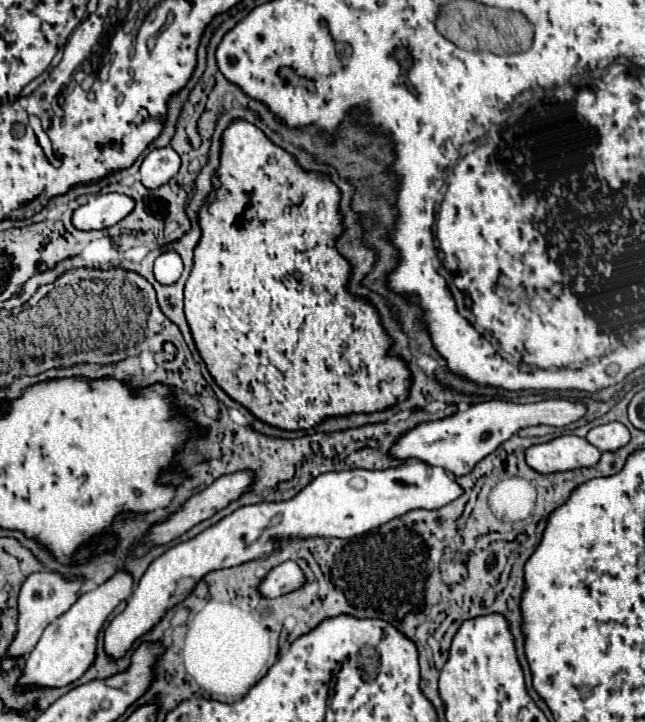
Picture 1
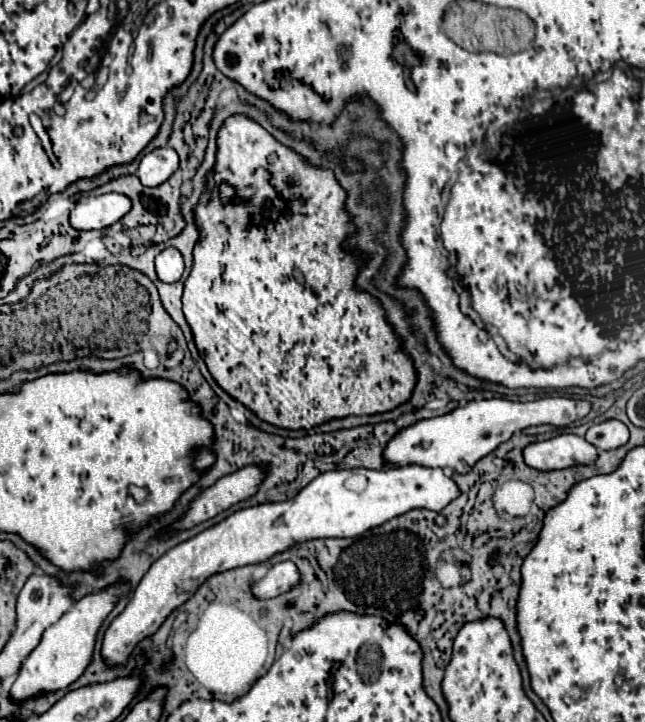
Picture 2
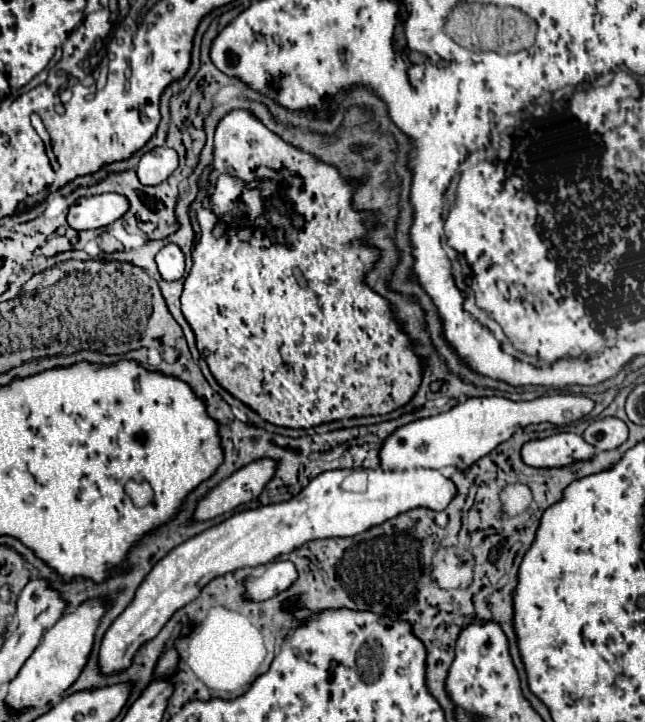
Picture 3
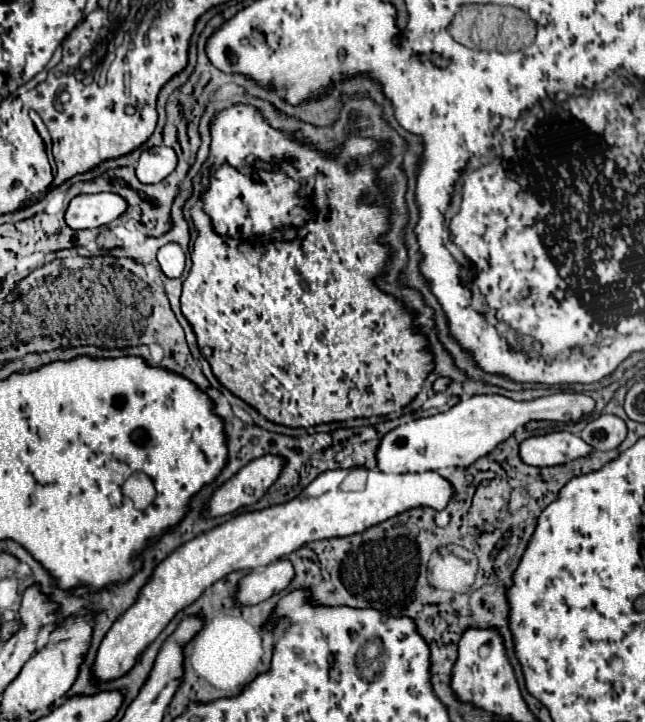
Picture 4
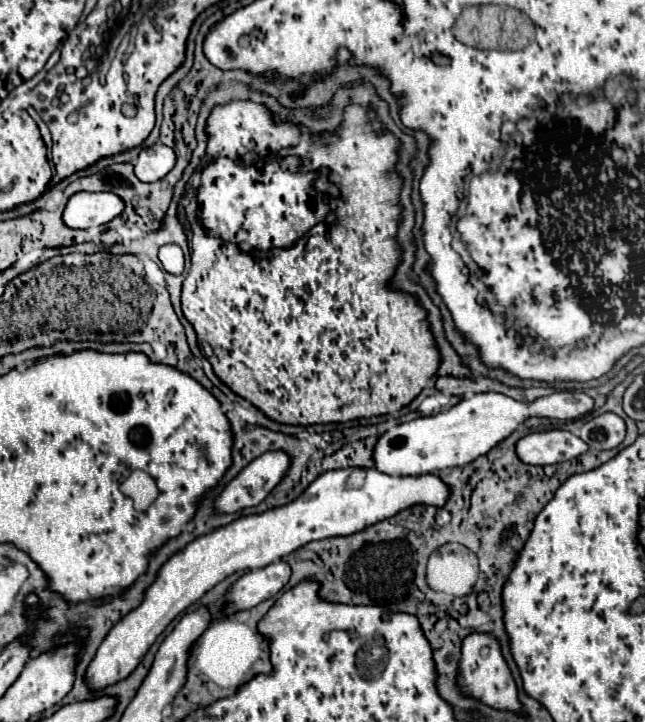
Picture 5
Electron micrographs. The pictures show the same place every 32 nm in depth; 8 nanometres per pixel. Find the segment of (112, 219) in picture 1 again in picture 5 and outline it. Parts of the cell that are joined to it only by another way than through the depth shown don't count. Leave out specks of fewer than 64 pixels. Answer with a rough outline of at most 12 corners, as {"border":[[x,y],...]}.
{"border":[[78,192],[64,210],[68,228],[112,222],[124,200],[112,192]]}

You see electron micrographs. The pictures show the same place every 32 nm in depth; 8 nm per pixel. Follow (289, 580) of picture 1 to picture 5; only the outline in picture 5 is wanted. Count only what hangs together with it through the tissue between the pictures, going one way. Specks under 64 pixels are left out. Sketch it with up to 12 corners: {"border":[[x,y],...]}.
{"border":[[284,560],[244,574],[226,594],[226,612],[252,608],[288,584]]}

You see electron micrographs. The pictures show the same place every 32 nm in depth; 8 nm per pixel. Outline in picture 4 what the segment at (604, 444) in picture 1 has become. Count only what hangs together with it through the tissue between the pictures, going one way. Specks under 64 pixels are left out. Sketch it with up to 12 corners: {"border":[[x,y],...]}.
{"border":[[604,414],[582,430],[582,440],[594,450],[618,448],[626,424]]}

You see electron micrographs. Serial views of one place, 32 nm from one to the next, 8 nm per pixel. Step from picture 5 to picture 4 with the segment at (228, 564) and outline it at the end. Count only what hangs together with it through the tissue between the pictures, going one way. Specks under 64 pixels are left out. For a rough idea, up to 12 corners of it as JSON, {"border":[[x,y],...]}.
{"border":[[322,472],[154,568],[94,662],[112,680],[204,588],[454,496],[438,472]]}

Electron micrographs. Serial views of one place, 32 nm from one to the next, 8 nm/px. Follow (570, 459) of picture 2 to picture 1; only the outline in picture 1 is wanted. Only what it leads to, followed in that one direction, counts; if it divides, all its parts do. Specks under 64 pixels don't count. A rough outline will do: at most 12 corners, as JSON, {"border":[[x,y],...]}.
{"border":[[560,436],[526,450],[540,474],[596,466],[586,438]]}

